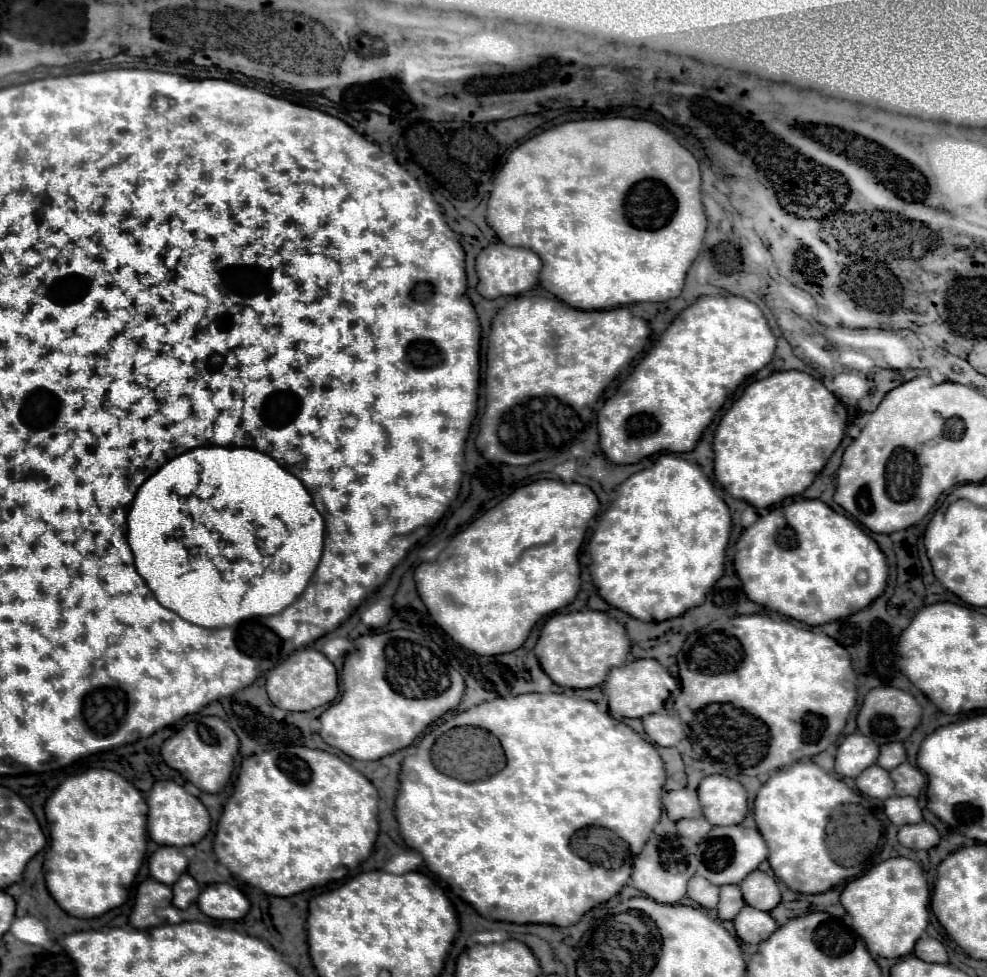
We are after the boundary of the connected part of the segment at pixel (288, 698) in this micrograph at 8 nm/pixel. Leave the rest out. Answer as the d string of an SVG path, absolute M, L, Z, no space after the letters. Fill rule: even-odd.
M301 648L295 654L291 654L283 664L269 670L267 694L277 708L287 712L305 712L305 710L331 704L339 694L337 670L321 652L313 648Z

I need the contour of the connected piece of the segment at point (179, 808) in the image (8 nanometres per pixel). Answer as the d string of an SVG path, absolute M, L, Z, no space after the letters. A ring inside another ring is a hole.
M163 780L155 782L151 794L147 796L149 820L147 820L147 835L158 845L181 848L189 844L197 844L211 828L211 816L199 798L191 796L183 786Z

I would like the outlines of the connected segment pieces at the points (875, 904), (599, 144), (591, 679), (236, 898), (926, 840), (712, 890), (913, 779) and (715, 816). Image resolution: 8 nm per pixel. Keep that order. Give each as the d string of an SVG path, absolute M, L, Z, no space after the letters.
M909 858L885 860L869 874L851 880L841 894L841 904L873 956L901 958L911 954L929 924L929 886L921 866Z
M593 118L593 120L573 120L561 126L549 128L527 142L519 144L509 156L505 166L499 170L493 192L487 204L487 224L495 230L499 240L507 246L521 246L529 248L543 260L543 268L539 274L541 286L551 292L555 298L563 300L565 304L579 308L579 310L609 310L617 306L627 306L635 302L665 302L669 298L677 298L685 284L685 274L691 262L697 258L707 218L703 212L701 202L701 174L699 170L685 170L685 160L695 160L691 152L687 152L671 134L647 120L633 120L633 118Z
M581 610L549 616L541 626L533 652L545 674L555 684L569 688L593 688L607 678L607 672L613 666L625 664L629 648L631 642L625 634L625 628L617 620L609 618L605 612Z
M211 884L197 898L199 910L215 920L241 920L249 912L249 900L231 884Z
M919 822L917 826L901 826L897 838L901 846L911 850L929 850L939 844L939 832L929 822Z
M693 876L689 880L689 888L687 888L687 896L693 898L697 904L701 904L703 908L715 908L719 902L719 886L713 886L707 878L701 876Z
M903 762L901 766L891 770L891 778L895 782L895 792L897 794L909 794L909 796L919 796L919 792L925 788L927 778L921 774L919 768L911 766L909 762Z
M713 774L699 784L699 802L705 818L713 826L741 824L747 814L745 788L727 776Z

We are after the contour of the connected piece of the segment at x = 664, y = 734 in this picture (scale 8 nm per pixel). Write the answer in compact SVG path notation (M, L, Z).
M649 714L643 718L643 728L651 742L659 746L675 746L679 740L685 738L685 730L679 718L669 714Z

